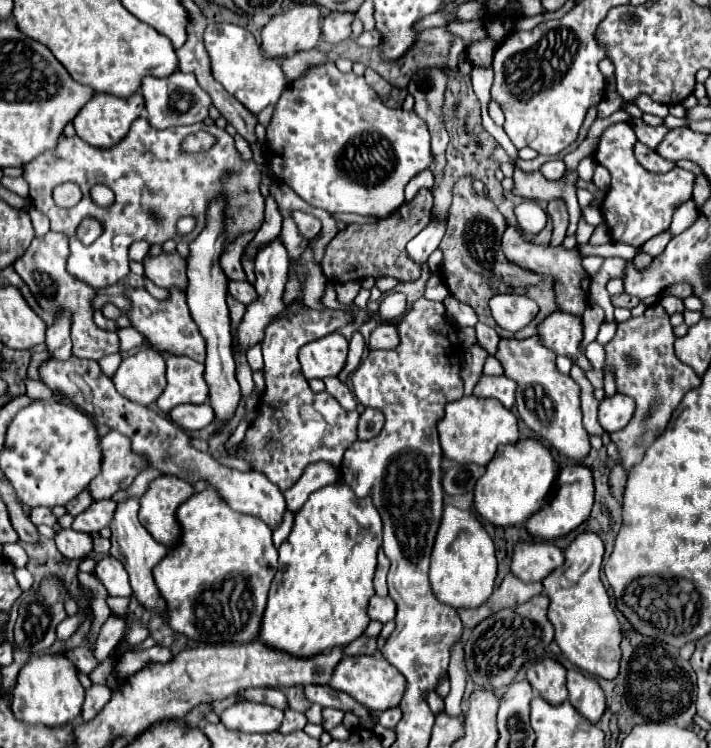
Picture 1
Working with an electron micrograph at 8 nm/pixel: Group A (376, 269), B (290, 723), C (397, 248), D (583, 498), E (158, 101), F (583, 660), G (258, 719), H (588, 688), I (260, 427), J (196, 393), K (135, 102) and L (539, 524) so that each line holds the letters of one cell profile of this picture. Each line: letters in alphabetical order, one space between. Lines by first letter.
A C
B
D L
E
F
G
H
I
J
K

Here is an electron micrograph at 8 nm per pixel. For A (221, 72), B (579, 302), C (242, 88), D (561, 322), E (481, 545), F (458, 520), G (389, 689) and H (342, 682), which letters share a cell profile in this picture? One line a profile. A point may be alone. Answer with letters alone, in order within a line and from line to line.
A C
B
D
E F
G H

